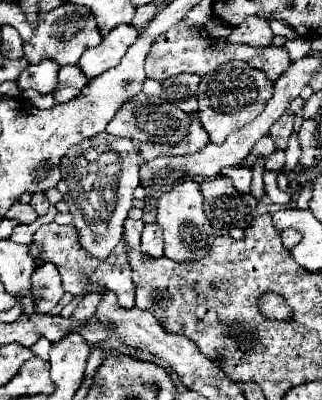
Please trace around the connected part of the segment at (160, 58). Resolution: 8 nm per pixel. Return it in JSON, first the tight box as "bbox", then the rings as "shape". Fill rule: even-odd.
{"bbox":[146,23,262,81],"shape":[[[176,23],[172,29],[168,29],[164,35],[156,39],[156,43],[150,49],[150,55],[146,57],[146,77],[154,81],[164,81],[180,73],[198,73],[206,75],[214,71],[218,65],[230,61],[230,59],[242,59],[248,61],[250,57],[256,57],[262,49],[250,47],[250,45],[234,45],[226,39],[212,37],[204,25],[186,25]]]}

